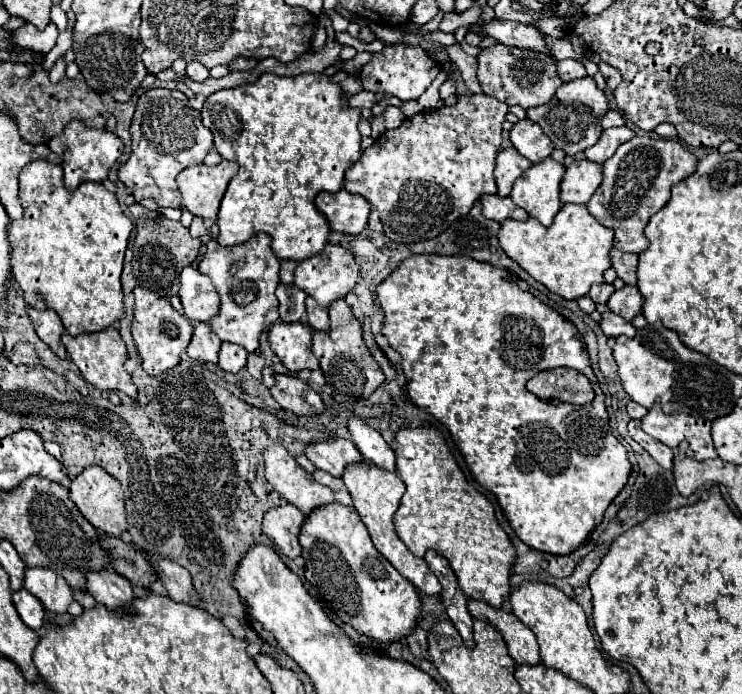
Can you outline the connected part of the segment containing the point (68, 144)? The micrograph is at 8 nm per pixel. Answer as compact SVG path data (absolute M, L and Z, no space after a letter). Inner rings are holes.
M80 120L70 122L60 136L54 136L48 142L48 146L54 154L60 154L62 158L64 184L70 192L74 192L82 182L104 182L108 178L110 168L122 158L124 152L124 144L114 132L108 132L106 128L102 130L88 128Z

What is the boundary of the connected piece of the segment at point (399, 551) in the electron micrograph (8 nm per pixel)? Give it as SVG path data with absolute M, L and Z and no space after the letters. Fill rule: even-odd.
M360 462L360 464L352 464L346 468L344 476L342 476L352 500L354 500L354 508L360 514L362 522L366 524L374 546L390 560L390 564L406 578L410 580L420 592L428 594L428 596L438 596L442 592L442 586L438 584L438 578L434 576L434 572L430 572L428 564L422 558L416 558L406 544L398 538L396 530L394 530L394 514L400 506L400 498L406 492L404 482L400 480L400 476L396 472L388 472L382 470L378 466L374 466L372 462Z

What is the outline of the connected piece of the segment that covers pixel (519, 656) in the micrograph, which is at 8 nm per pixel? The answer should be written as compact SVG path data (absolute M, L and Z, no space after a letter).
M470 600L468 610L474 618L480 618L482 612L482 616L502 634L508 644L508 652L516 660L516 664L540 664L540 648L534 632L526 624L522 624L514 614L490 608L480 600Z

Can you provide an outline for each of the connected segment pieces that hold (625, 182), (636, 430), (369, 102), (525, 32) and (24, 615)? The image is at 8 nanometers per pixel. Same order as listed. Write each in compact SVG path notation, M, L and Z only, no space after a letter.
M634 136L602 164L604 180L586 208L600 224L614 230L614 248L620 252L640 254L650 246L644 236L650 216L664 208L670 200L670 188L686 176L692 176L696 166L698 158L676 140Z
M630 420L630 422L628 422L628 432L630 432L630 436L632 436L644 450L650 452L650 456L652 456L662 468L666 468L666 470L672 468L674 452L672 452L666 444L662 444L662 442L650 438L650 436L642 430L640 420Z
M362 90L362 92L348 98L348 104L354 106L354 108L372 108L376 102L378 102L376 94L368 92L368 90Z
M492 18L490 22L484 22L480 26L482 32L486 32L486 36L492 36L494 40L498 40L504 46L520 46L520 48L532 48L538 52L548 52L548 48L544 46L544 38L542 34L526 24L520 22L506 22L506 20L498 20Z
M22 588L20 592L12 594L12 600L20 618L28 628L40 630L44 626L44 606L36 596L32 596L28 590Z

